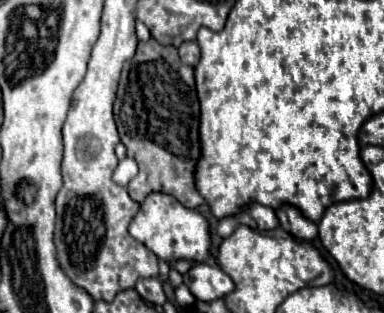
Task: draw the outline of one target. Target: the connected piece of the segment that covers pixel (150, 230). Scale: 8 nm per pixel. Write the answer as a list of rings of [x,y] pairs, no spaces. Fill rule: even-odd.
[[[152,192],[140,202],[140,210],[128,226],[130,236],[152,250],[158,258],[174,264],[176,260],[190,260],[190,262],[204,262],[210,252],[210,234],[208,222],[196,210],[182,206],[168,194]]]

